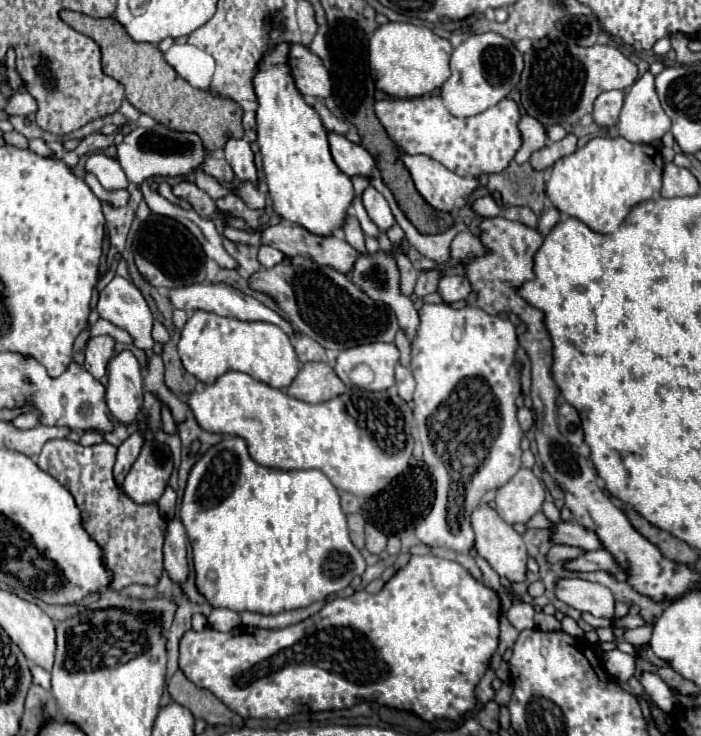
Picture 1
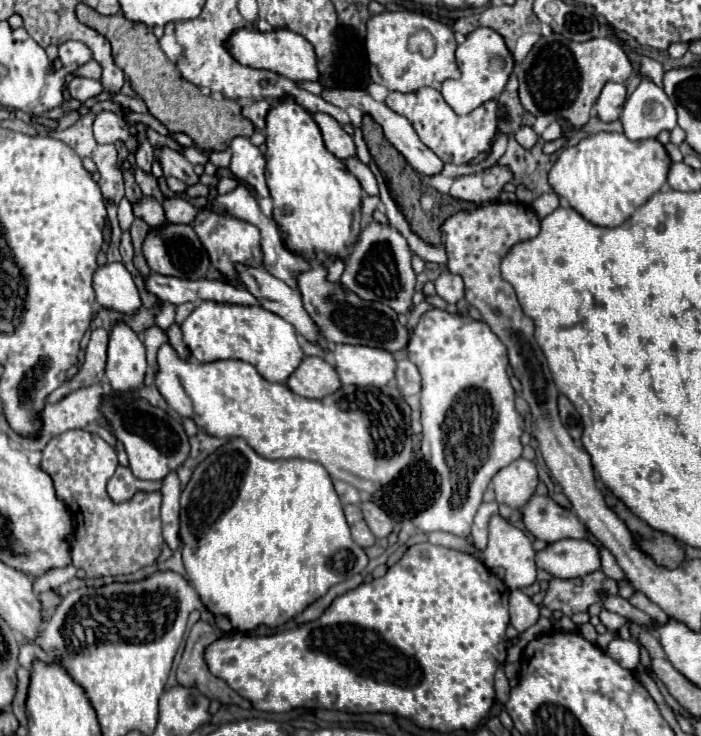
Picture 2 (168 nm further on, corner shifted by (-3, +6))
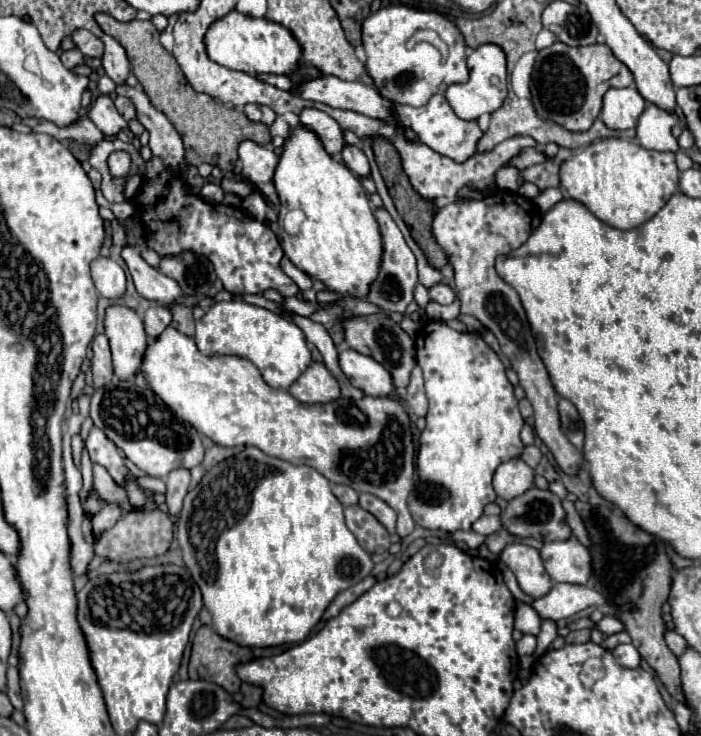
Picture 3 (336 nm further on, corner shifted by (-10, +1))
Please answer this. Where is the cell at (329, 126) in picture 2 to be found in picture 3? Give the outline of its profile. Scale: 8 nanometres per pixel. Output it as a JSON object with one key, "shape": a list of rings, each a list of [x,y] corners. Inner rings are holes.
{"shape":[[[303,109],[299,113],[299,123],[319,137],[319,141],[323,143],[323,147],[329,155],[335,155],[343,149],[343,145],[345,145],[343,131],[337,125],[337,121],[333,117],[329,117],[327,113],[323,113],[319,109]]]}

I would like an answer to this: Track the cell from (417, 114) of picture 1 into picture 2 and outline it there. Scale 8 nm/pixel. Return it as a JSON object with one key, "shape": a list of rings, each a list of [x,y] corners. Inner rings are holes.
{"shape":[[[420,88],[420,90],[410,92],[410,94],[390,92],[388,98],[386,98],[386,104],[396,114],[408,118],[408,122],[414,126],[420,140],[432,152],[436,152],[436,156],[442,162],[450,162],[450,164],[468,164],[468,162],[472,162],[478,154],[490,150],[490,144],[492,144],[492,140],[494,140],[494,136],[498,132],[500,104],[494,102],[494,100],[482,104],[480,108],[476,108],[474,112],[470,112],[466,116],[458,116],[446,104],[442,94],[438,90],[434,90],[434,88]]]}

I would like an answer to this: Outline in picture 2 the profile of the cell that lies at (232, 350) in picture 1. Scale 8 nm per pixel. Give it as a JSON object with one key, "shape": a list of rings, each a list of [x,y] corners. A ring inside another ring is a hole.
{"shape":[[[204,300],[198,302],[180,328],[194,360],[202,364],[216,360],[242,360],[256,366],[256,370],[270,382],[286,382],[304,358],[292,324],[262,306],[234,306]]]}

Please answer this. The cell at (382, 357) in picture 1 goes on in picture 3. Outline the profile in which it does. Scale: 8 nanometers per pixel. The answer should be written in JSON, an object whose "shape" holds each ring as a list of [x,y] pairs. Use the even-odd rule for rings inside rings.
{"shape":[[[343,349],[339,351],[339,367],[349,379],[349,383],[367,395],[383,397],[393,391],[389,371],[373,357],[361,355],[353,349]]]}

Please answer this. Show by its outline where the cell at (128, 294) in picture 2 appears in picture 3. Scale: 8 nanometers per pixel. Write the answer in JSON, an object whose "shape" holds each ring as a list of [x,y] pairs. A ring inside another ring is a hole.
{"shape":[[[109,257],[91,261],[91,279],[103,297],[121,297],[125,293],[125,271]]]}

